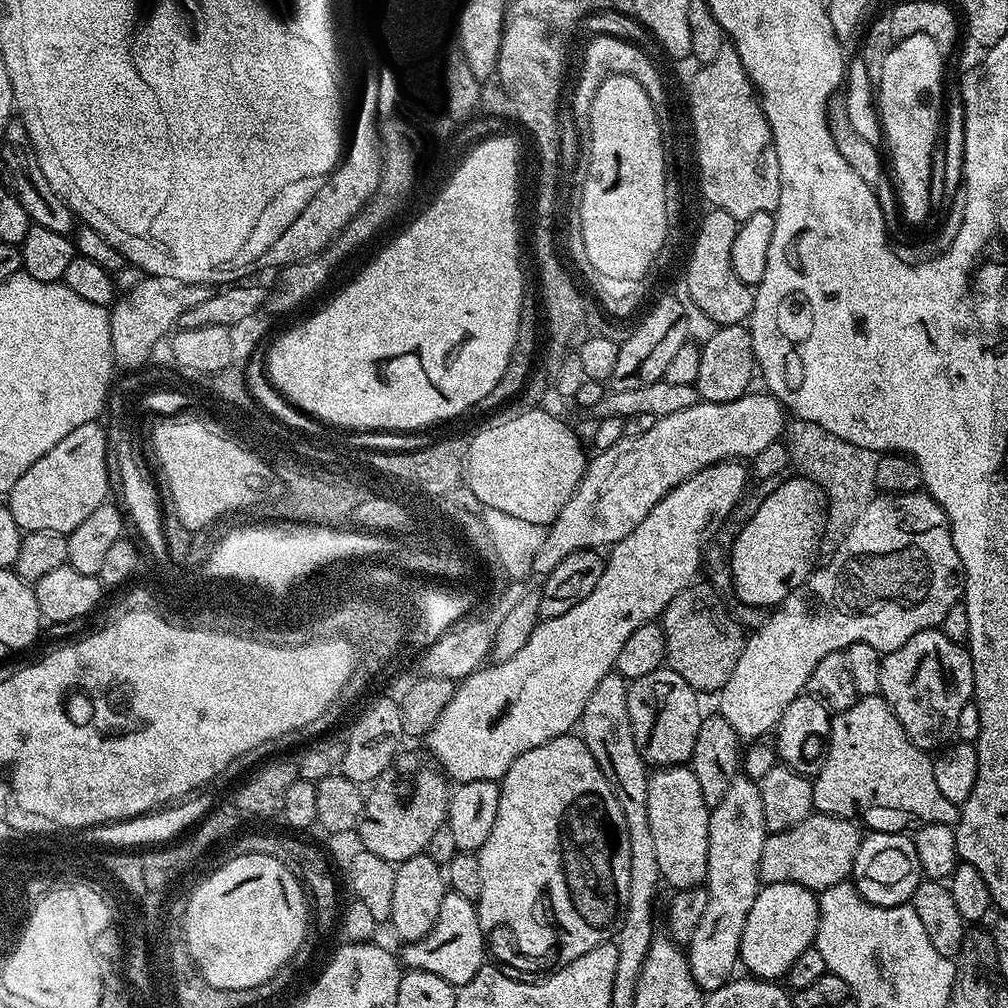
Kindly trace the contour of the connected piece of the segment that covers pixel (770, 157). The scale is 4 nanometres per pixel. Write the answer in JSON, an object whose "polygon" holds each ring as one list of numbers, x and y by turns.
{"polygon":[[725,46,718,50,714,62,700,64,689,90,688,104,692,107,692,128,696,131,696,164,700,167,700,188,712,208,726,210,737,220,750,218,759,212,775,213,780,201,780,167,772,141,768,119,760,105,752,79,746,74,736,49]]}

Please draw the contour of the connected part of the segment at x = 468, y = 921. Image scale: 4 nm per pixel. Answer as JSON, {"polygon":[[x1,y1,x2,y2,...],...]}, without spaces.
{"polygon":[[448,890,442,898,442,910,438,910,438,918,421,940,405,943,402,964,405,969,426,970,430,974,438,974,438,978,446,978,454,986,470,982,480,968,485,967,486,941,482,934,482,926,478,922,476,905,470,898,462,898,462,894]]}

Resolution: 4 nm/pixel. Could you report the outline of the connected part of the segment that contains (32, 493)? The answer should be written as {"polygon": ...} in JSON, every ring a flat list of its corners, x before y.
{"polygon":[[93,422,70,430,50,454,42,454,18,482,6,493,6,503,21,533,54,530,65,534,74,530,108,496,108,464,110,468,110,436,103,423]]}

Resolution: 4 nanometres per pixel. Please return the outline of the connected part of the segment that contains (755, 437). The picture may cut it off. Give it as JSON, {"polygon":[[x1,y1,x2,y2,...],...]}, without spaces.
{"polygon":[[755,392,744,393,728,403,700,401,687,410,659,417,645,434,624,436,614,446,596,452,593,460,591,457,587,461,584,477,580,479,572,500,562,506,556,521,547,525,544,541,535,556,531,557,530,572,537,578,543,578,549,576,554,566,558,566,558,562,562,562,562,558,570,554,585,550,604,550,617,544,619,540,626,538,626,534,630,534,630,530,634,530,634,526,638,526,638,522,642,522,642,518,646,518,646,514,650,514,650,510,654,510,654,506,658,506,658,502,662,502,666,494,670,494,670,490,686,482,686,478,698,474,698,470,723,460,751,461,770,443,779,441,786,428,786,410,771,393]]}

